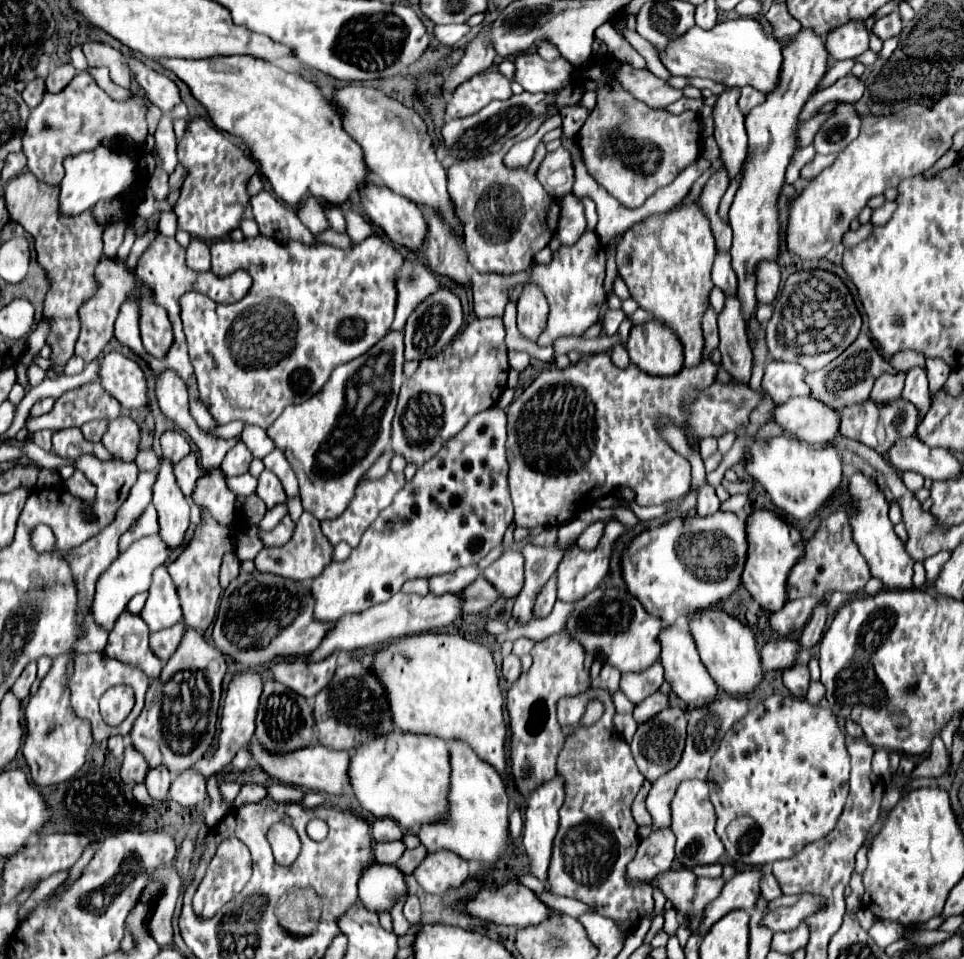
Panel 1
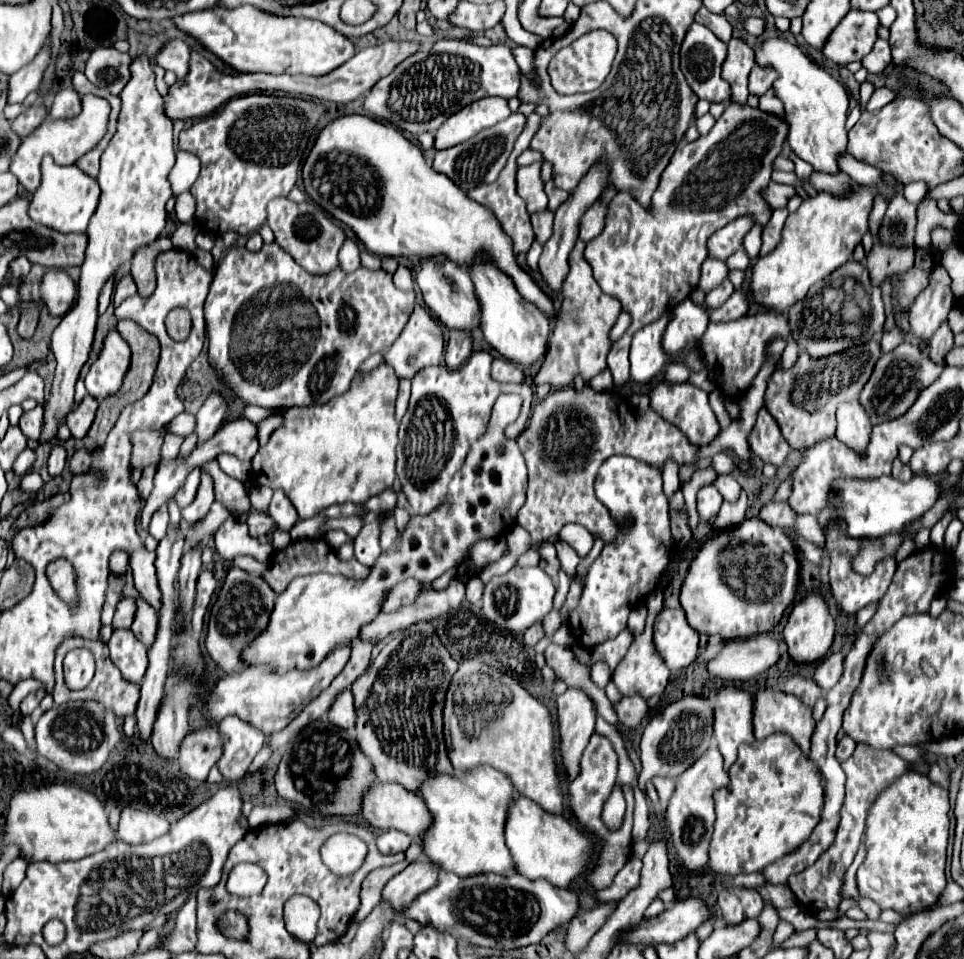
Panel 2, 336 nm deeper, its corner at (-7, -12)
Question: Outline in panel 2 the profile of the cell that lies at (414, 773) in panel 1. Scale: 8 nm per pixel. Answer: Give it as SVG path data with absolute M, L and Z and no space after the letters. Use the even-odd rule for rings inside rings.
M480 766L470 774L458 774L454 778L444 774L440 778L426 780L420 794L434 820L434 826L422 840L424 852L434 864L460 878L490 872L498 876L516 874L514 860L504 840L504 824L508 808L518 798L518 792L504 772Z

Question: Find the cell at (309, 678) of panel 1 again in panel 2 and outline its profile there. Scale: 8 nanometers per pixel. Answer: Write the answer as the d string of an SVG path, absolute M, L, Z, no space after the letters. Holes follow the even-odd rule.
M344 690L342 694L338 694L336 702L330 708L330 722L334 726L342 726L342 728L354 728L356 724L356 712L354 712L354 698L352 692Z

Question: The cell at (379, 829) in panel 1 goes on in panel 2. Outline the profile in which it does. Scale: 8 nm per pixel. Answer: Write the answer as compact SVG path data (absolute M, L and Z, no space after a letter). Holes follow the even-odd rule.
M386 830L382 834L378 834L376 838L378 850L382 854L394 854L394 852L404 852L410 846L410 838L398 830Z

